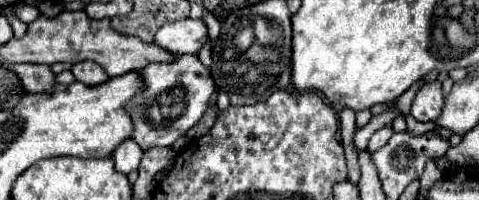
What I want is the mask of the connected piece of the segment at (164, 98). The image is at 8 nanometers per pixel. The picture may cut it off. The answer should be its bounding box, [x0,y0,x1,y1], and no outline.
[125,54,215,150]

